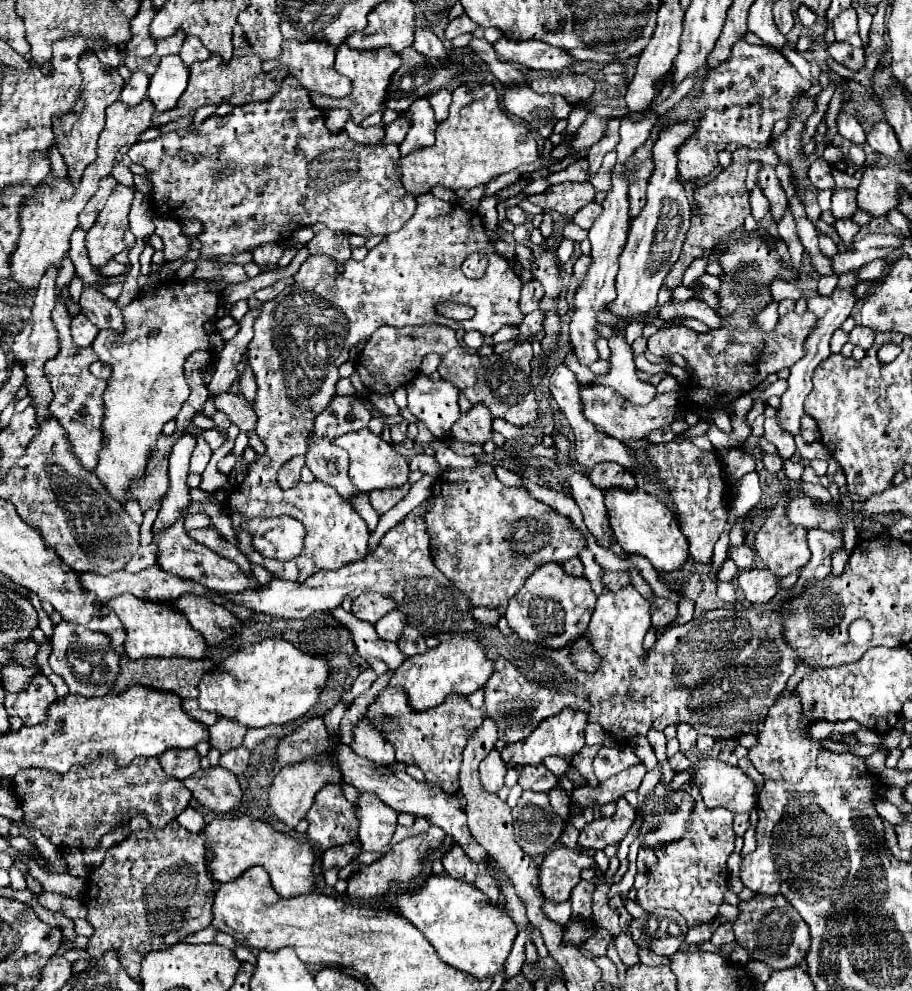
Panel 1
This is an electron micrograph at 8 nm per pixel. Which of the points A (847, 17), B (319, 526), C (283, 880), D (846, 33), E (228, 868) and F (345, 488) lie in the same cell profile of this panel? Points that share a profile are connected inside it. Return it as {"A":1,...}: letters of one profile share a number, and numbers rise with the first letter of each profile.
{"A":1,"B":2,"C":3,"D":1,"E":3,"F":4}

